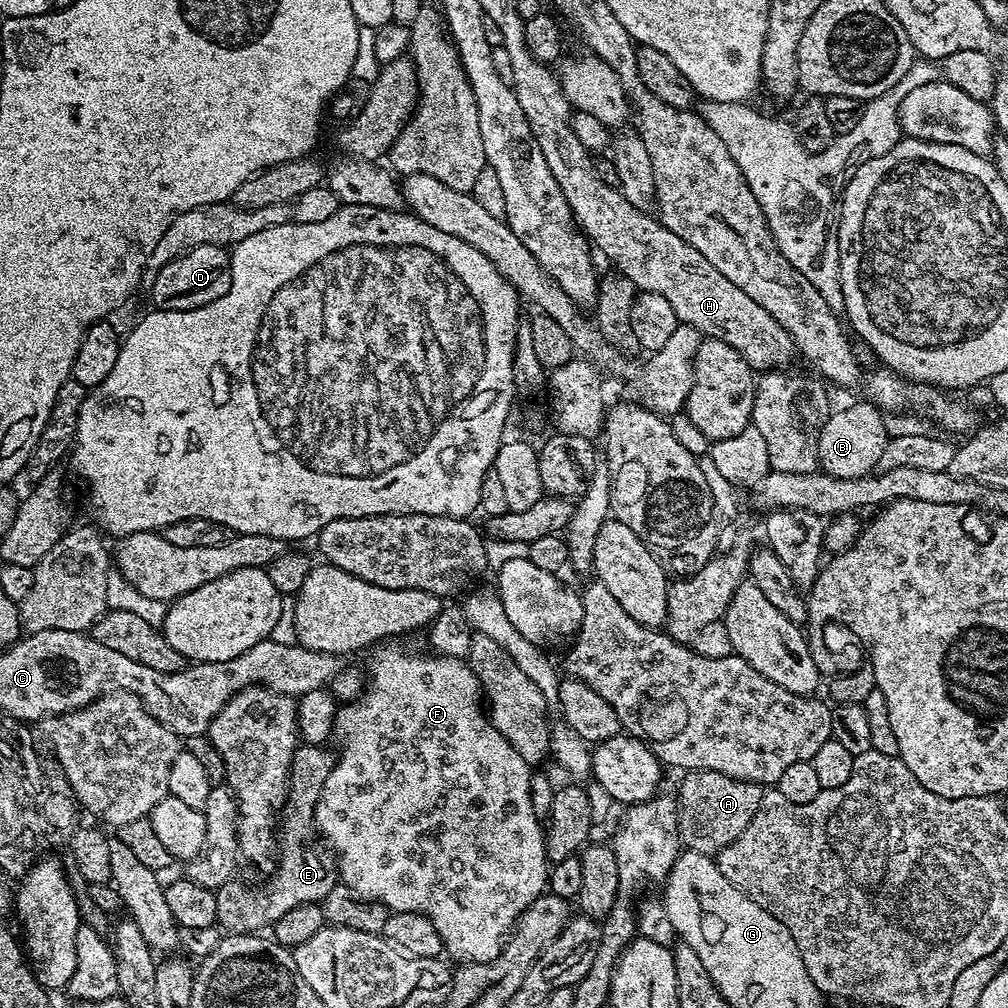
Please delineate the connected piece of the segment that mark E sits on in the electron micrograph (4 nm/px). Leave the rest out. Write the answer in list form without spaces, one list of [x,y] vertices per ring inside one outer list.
[[[299,743],[294,750],[294,758],[290,762],[290,774],[288,775],[288,796],[284,800],[282,815],[278,820],[278,855],[275,857],[274,865],[276,869],[272,872],[272,877],[265,882],[264,888],[247,888],[244,884],[229,882],[217,888],[216,901],[218,902],[217,921],[227,931],[232,934],[256,934],[261,930],[271,929],[272,925],[282,918],[282,914],[287,914],[294,910],[294,906],[299,904],[319,904],[334,890],[338,882],[338,869],[336,857],[331,848],[319,839],[314,831],[314,817],[316,815],[316,803],[320,801],[322,786],[326,786],[326,778],[330,776],[330,770],[334,763],[333,753],[328,753],[329,749],[322,744]]]

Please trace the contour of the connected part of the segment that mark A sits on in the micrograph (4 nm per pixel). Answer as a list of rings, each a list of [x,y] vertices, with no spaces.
[[[717,772],[683,773],[684,781],[678,791],[678,830],[680,843],[689,852],[715,857],[726,846],[733,844],[750,826],[750,818],[758,814],[760,799],[765,789],[738,778],[723,776]]]

